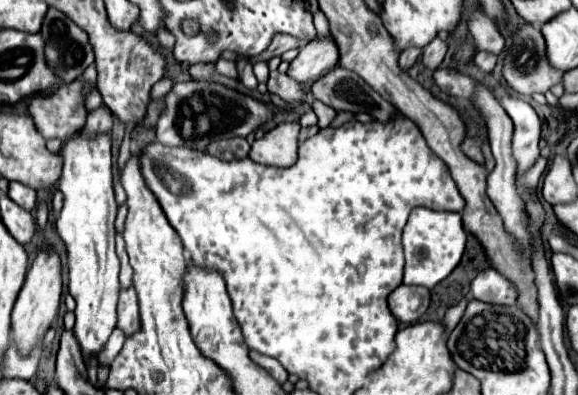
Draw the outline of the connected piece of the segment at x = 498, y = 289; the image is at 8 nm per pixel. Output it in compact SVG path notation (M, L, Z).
M497 269L481 271L471 283L471 295L485 303L517 305L517 287Z

